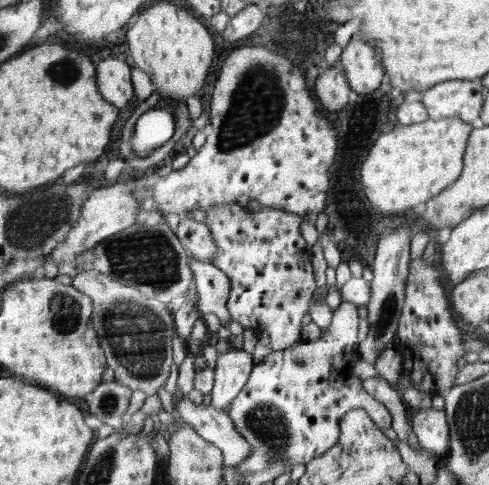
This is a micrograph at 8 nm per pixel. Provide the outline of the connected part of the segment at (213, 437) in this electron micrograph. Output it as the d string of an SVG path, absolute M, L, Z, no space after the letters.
M177 396L174 407L182 420L190 424L205 441L213 443L224 454L224 464L235 467L250 457L253 447L237 431L236 423L227 411L212 404L195 404L187 396Z

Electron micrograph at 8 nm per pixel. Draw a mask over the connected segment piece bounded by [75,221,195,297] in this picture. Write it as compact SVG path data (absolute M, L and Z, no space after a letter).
M163 221L153 226L136 223L75 257L78 272L98 270L125 285L151 284L159 290L169 290L173 284L179 284L183 286L184 297L193 291L195 277L190 267L190 253L176 232Z

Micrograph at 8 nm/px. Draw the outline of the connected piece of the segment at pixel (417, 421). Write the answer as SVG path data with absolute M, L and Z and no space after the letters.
M429 408L417 410L411 418L412 432L417 437L419 447L436 456L446 452L449 444L445 415L442 410Z

